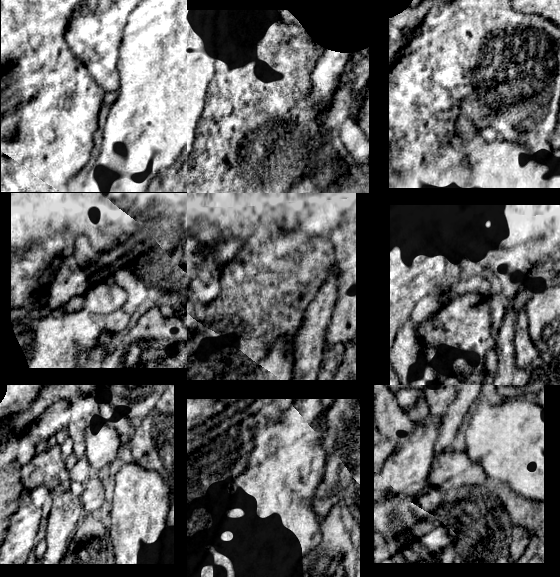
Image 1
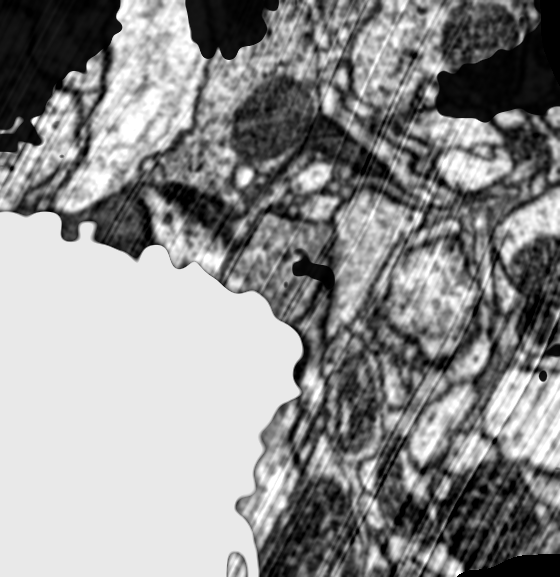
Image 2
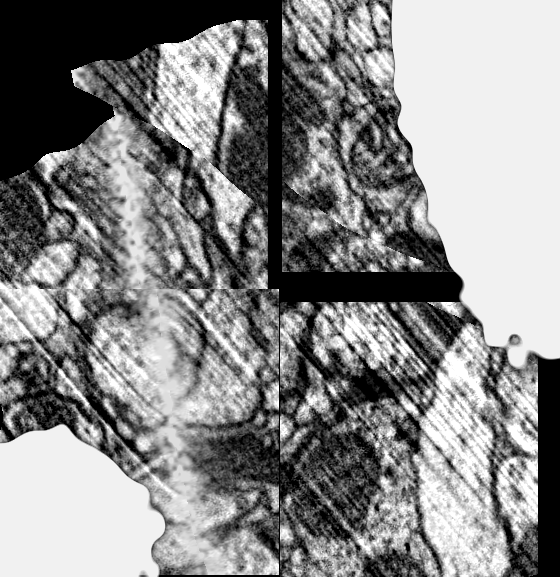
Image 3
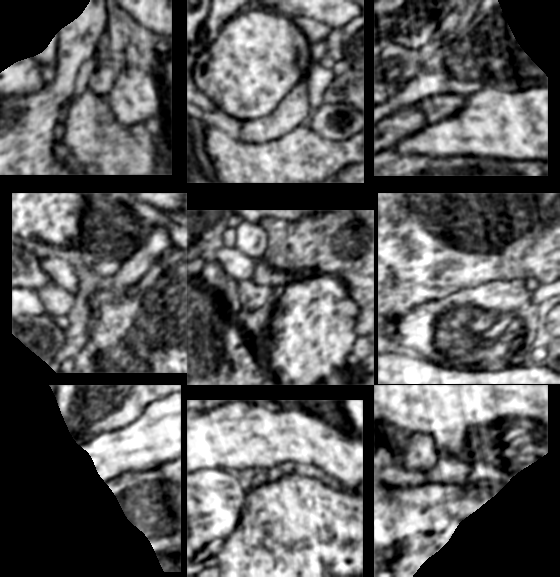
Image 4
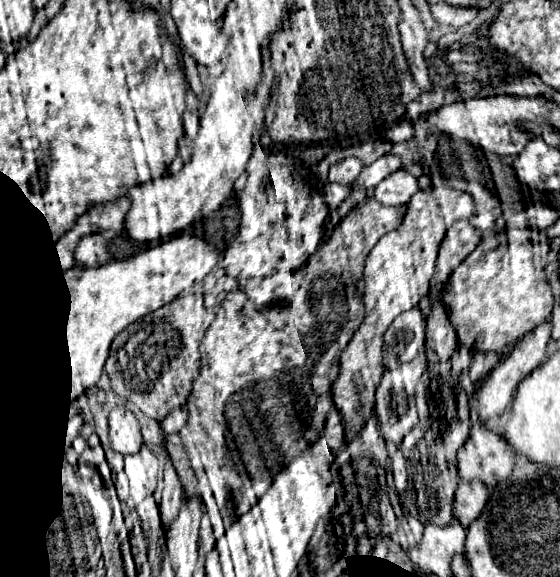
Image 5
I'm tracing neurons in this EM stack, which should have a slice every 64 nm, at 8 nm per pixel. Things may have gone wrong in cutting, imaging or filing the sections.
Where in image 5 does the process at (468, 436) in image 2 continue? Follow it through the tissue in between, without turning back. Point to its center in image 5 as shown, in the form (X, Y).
(486, 457)

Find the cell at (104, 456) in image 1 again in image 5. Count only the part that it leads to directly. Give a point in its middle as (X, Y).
(126, 433)

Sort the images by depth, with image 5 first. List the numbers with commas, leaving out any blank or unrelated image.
5, 4, 3, 2, 1

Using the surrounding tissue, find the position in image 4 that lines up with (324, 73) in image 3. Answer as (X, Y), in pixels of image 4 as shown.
(559, 261)

